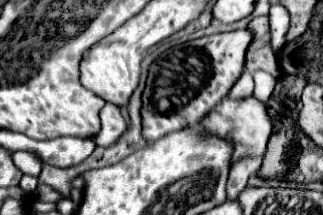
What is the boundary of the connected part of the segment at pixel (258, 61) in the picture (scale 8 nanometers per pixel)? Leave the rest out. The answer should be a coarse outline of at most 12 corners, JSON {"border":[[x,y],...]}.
{"border":[[255,17],[255,41],[247,51],[247,71],[279,75],[271,47],[269,17]]}

